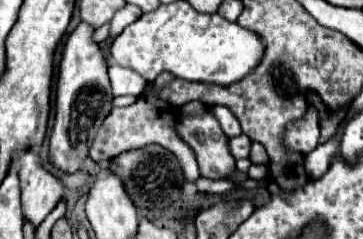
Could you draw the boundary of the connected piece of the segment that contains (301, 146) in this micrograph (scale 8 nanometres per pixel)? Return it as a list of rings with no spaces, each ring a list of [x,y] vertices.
[[[311,107],[301,121],[287,127],[285,147],[295,149],[299,153],[309,153],[311,149],[317,147],[317,143],[319,143],[319,117],[317,111]]]

